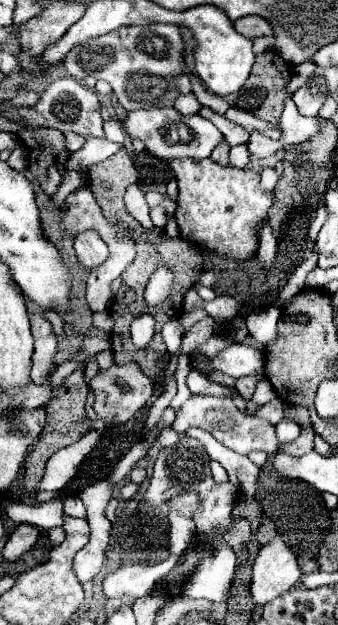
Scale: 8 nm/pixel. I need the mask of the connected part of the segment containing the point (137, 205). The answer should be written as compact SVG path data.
M131 184L127 190L125 190L125 204L127 204L127 210L129 214L145 228L145 230L151 230L153 228L153 222L149 218L149 206L145 202L145 194L141 192L141 188L137 184Z

